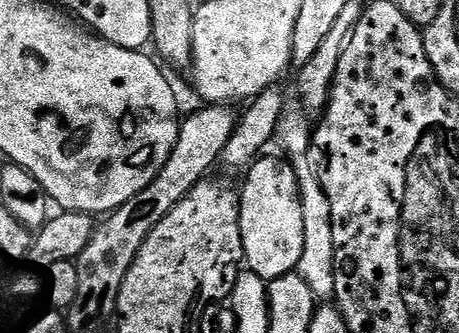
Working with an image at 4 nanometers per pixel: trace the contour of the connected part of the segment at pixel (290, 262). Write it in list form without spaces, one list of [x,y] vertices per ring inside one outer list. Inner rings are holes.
[[[262,155],[253,161],[244,173],[245,185],[240,185],[241,198],[241,237],[245,251],[244,263],[248,271],[255,273],[259,278],[271,281],[283,278],[288,272],[297,271],[297,263],[303,255],[303,202],[299,198],[299,182],[288,159],[280,155]]]

